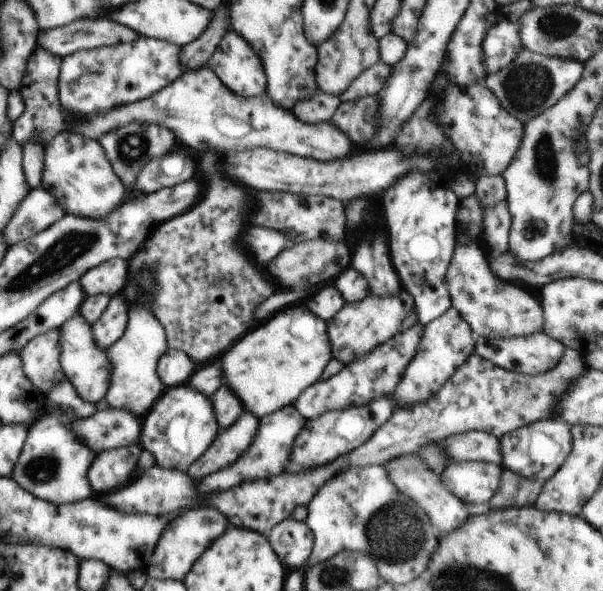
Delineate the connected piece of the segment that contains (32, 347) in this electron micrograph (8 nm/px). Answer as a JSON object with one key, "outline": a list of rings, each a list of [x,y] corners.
{"outline":[[[55,327],[31,339],[19,354],[25,376],[33,383],[33,386],[42,398],[47,394],[49,389],[57,386],[59,382],[66,380],[66,376],[60,365],[60,346],[60,330]]]}

